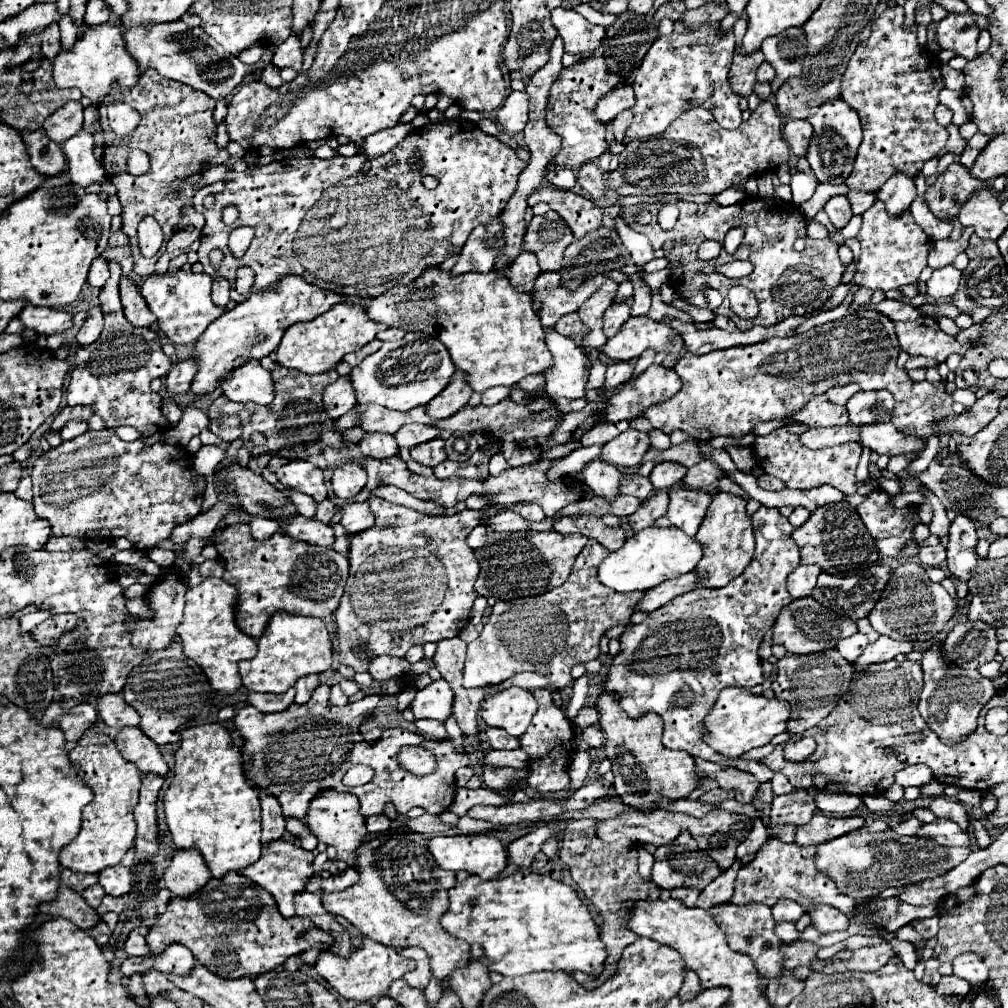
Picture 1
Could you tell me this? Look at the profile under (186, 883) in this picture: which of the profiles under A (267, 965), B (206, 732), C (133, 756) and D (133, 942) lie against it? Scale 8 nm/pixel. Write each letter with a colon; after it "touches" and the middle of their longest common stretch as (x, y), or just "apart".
A: touches (192, 894)
B: touches (200, 855)
C: apart
D: apart

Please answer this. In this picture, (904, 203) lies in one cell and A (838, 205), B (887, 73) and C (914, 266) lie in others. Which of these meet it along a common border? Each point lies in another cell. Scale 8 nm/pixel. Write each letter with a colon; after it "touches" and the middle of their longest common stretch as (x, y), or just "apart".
A: apart
B: touches (893, 175)
C: touches (887, 211)

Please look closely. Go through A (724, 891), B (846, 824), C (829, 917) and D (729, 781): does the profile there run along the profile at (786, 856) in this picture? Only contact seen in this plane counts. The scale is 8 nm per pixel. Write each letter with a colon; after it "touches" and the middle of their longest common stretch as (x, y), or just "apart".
A: touches (734, 883)
B: touches (805, 845)
C: touches (829, 905)
D: apart

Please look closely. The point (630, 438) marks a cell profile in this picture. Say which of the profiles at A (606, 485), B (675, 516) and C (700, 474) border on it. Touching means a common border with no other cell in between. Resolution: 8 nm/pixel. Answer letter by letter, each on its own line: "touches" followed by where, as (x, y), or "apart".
A: touches (612, 464)
B: apart
C: apart

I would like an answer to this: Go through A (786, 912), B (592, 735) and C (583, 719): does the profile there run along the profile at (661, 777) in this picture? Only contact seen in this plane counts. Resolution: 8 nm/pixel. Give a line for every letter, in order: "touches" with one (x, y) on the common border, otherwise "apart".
A: apart
B: touches (602, 733)
C: touches (598, 713)

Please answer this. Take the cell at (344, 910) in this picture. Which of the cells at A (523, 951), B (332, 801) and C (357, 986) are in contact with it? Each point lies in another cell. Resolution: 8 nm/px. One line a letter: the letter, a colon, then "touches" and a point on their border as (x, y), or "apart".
A: touches (446, 929)
B: touches (357, 851)
C: touches (382, 943)

